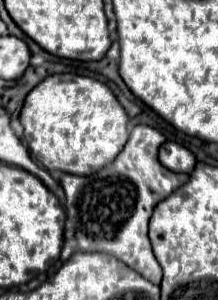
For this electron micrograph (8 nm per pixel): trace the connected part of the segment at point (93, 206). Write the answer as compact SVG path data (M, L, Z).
M139 124L131 130L131 136L115 162L93 176L65 174L61 178L61 186L67 194L67 218L75 222L77 230L77 248L81 252L111 254L153 284L161 282L161 266L147 238L147 222L153 208L189 180L187 174L171 172L159 162L159 146L163 142L165 136L161 132Z

